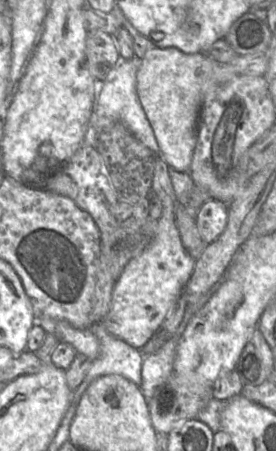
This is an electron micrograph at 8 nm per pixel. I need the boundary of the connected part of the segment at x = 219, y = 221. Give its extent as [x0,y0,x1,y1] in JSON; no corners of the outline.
[197,199,227,244]

